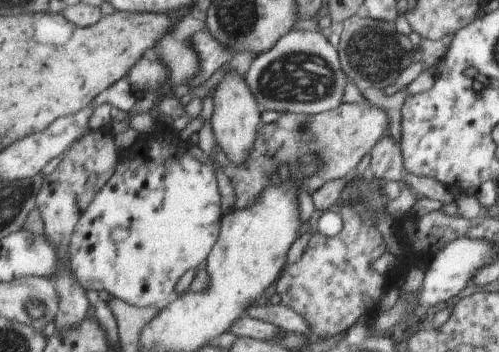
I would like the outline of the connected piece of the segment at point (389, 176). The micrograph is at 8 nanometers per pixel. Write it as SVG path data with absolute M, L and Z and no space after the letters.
M385 133L384 137L370 152L369 173L376 179L400 182L404 177L403 155L400 147Z

